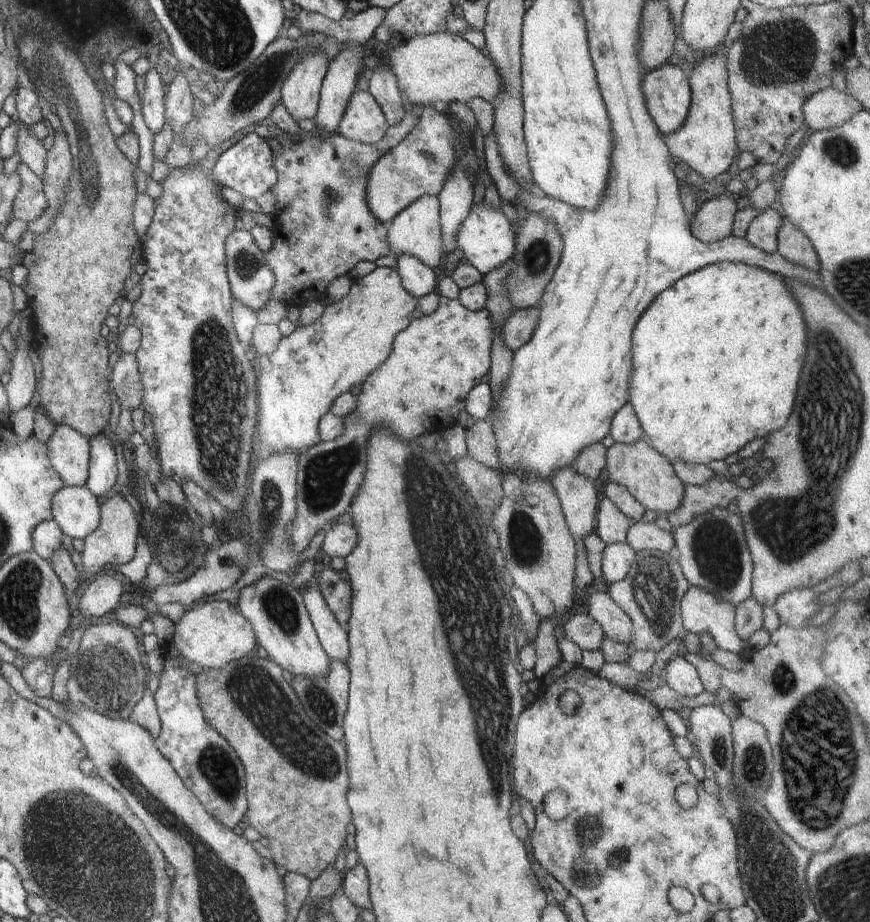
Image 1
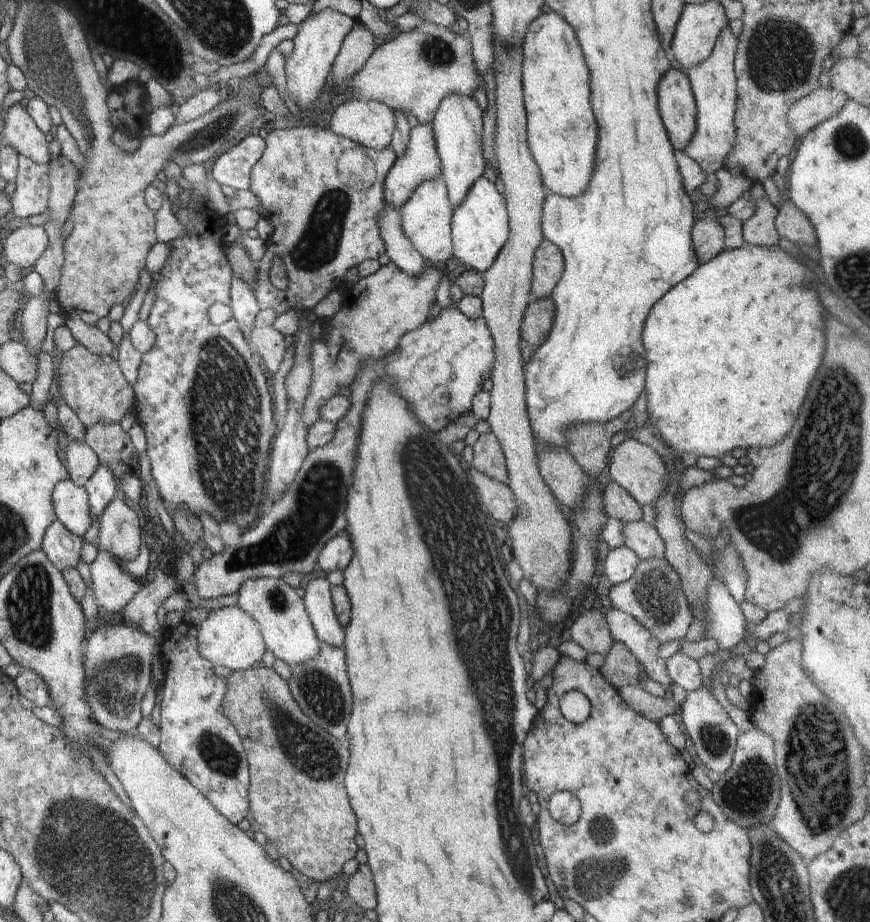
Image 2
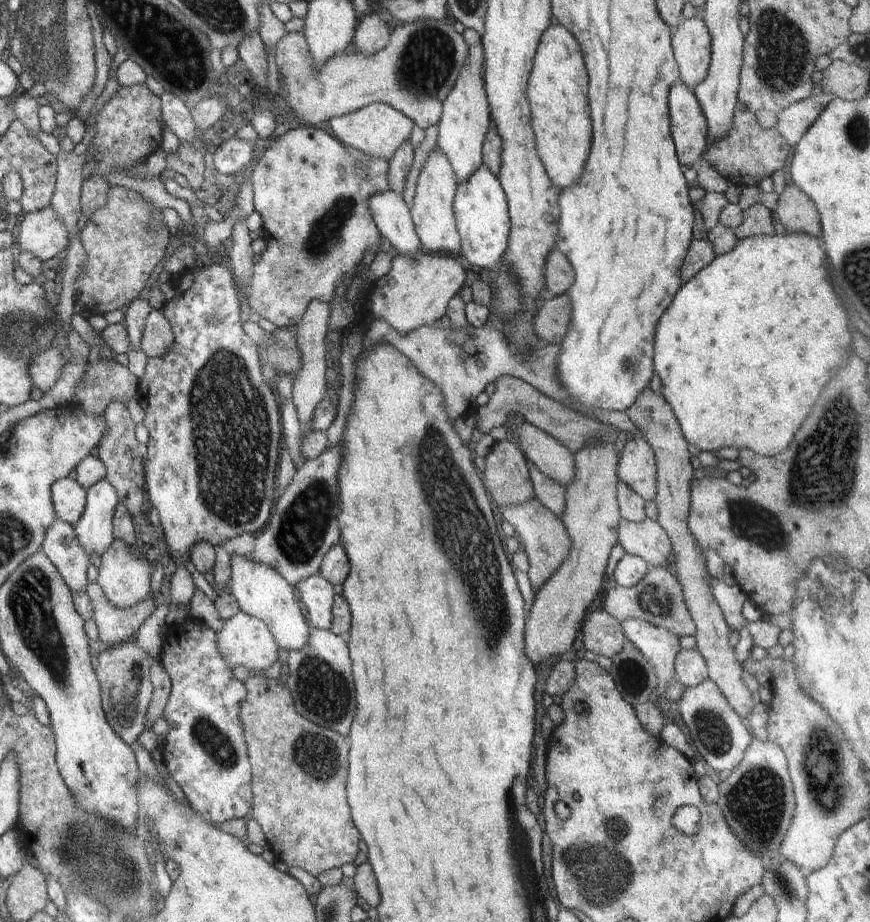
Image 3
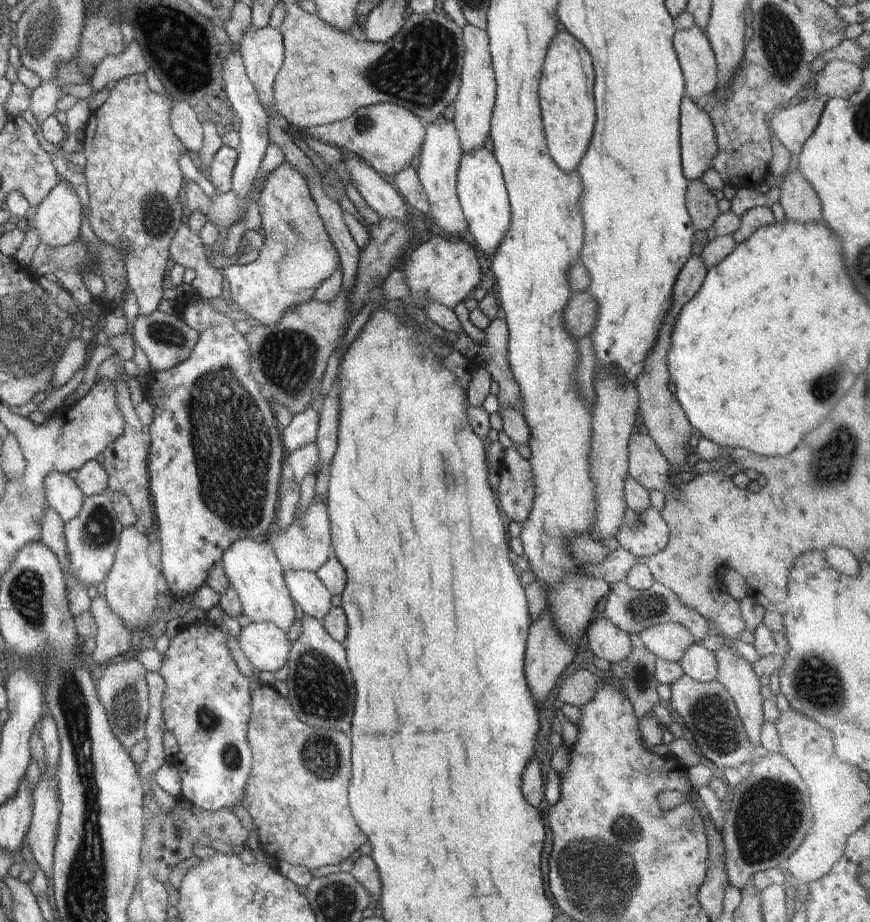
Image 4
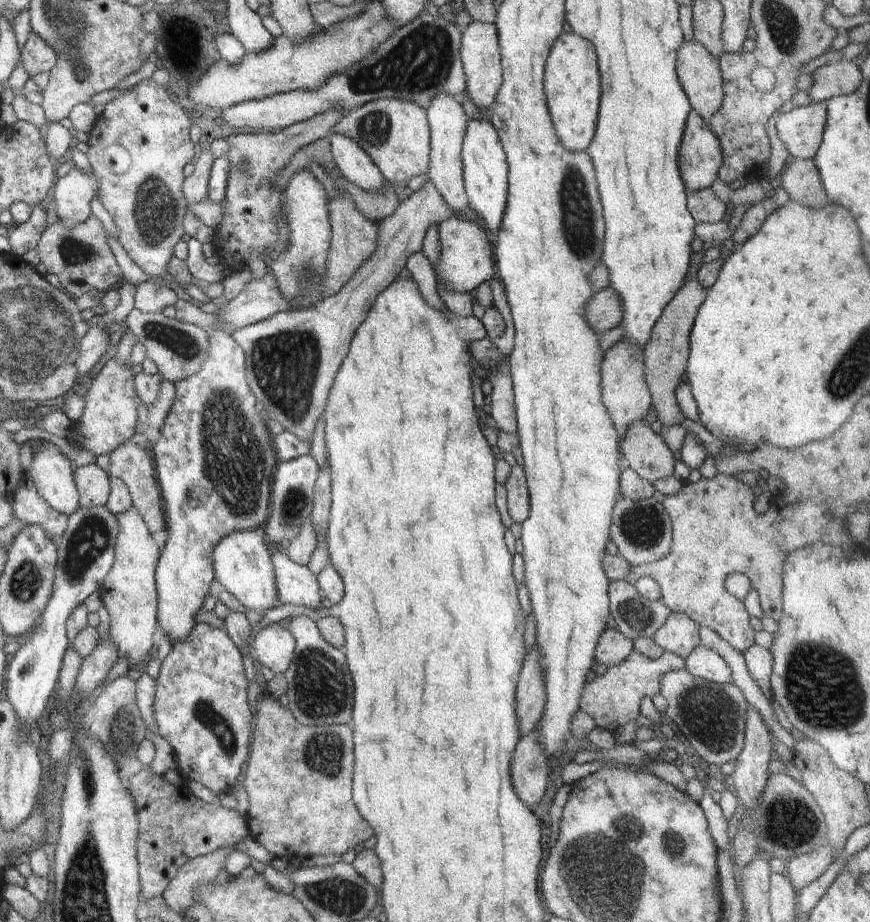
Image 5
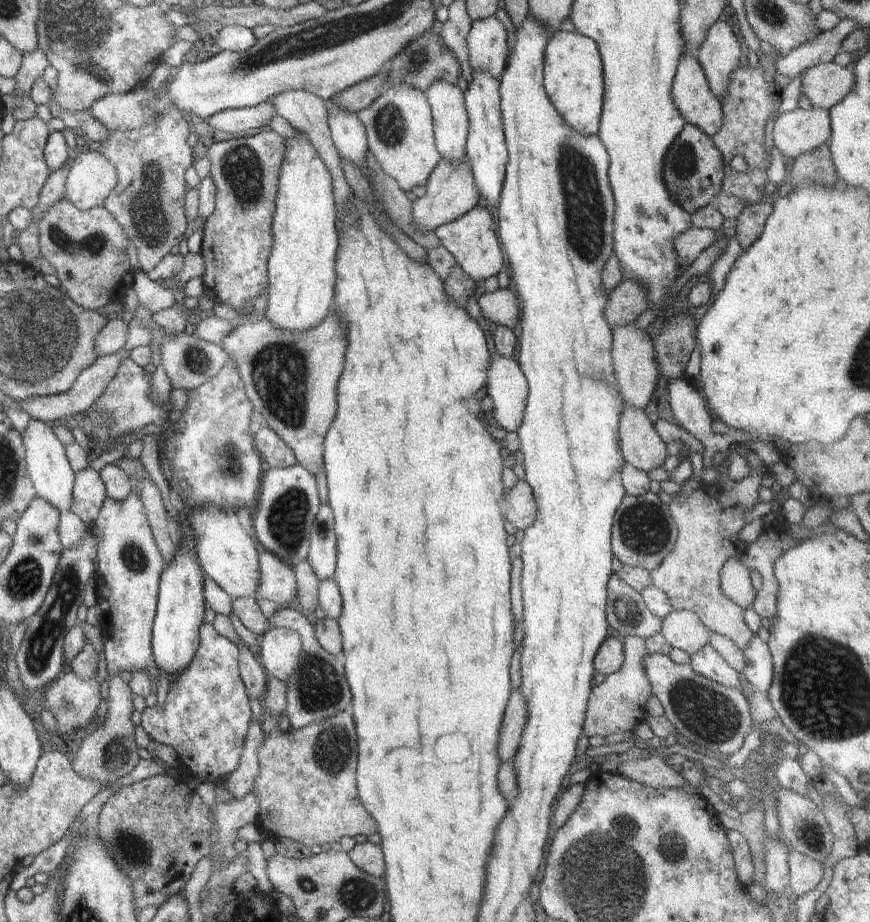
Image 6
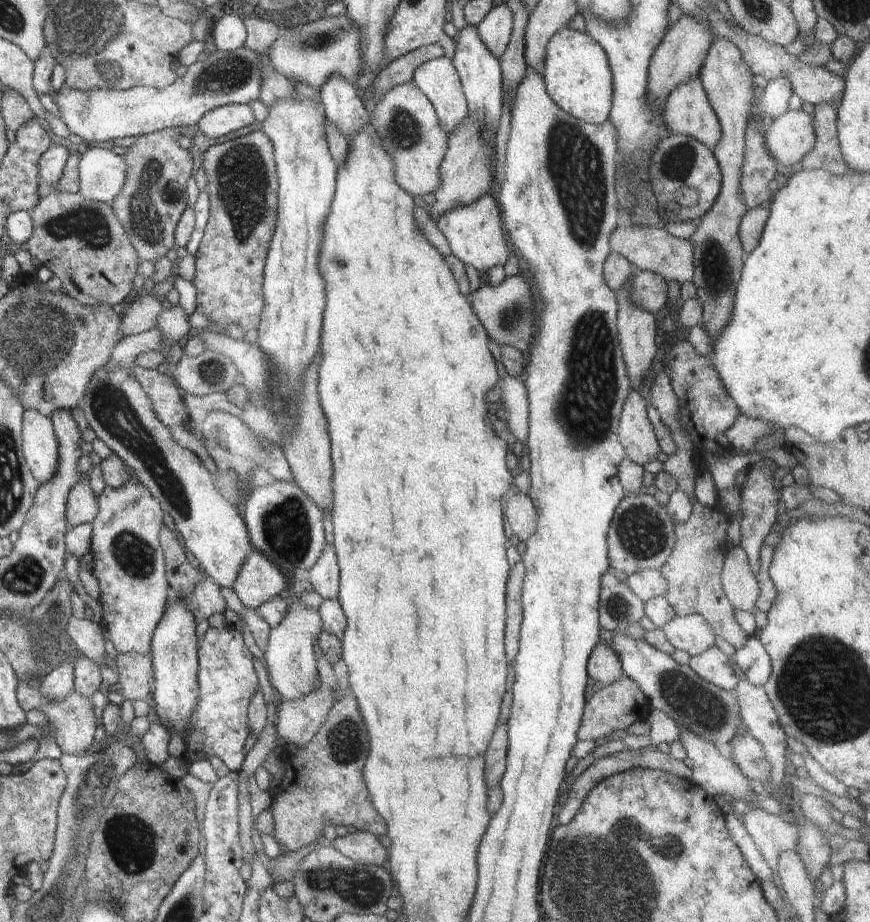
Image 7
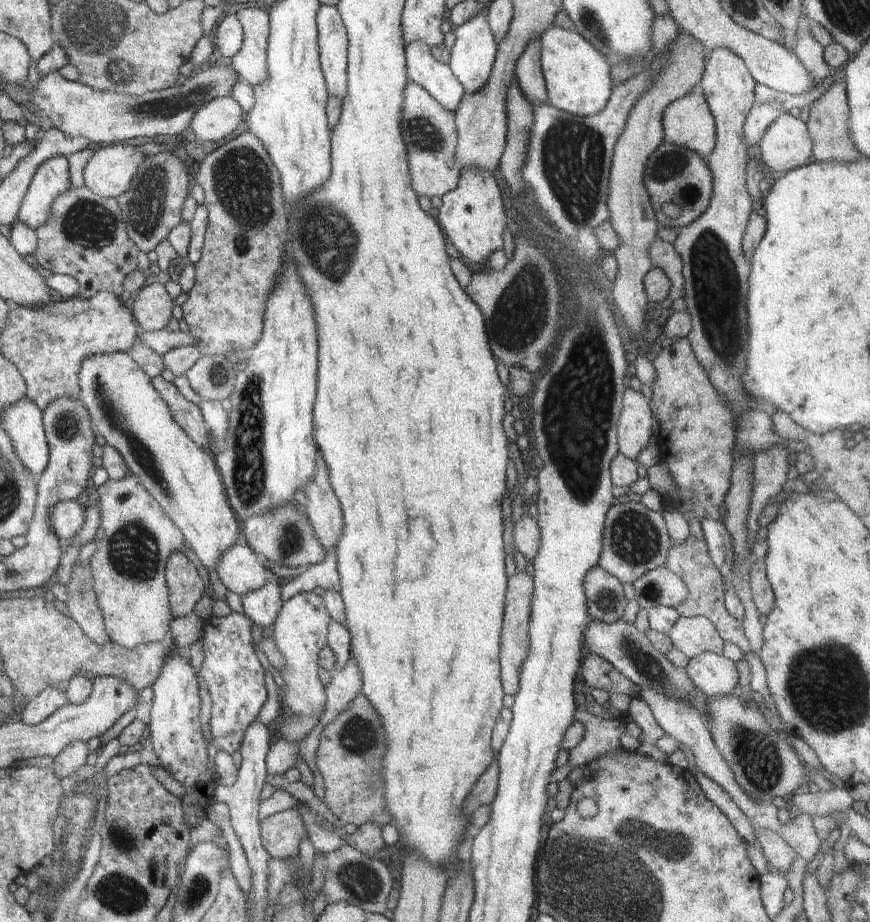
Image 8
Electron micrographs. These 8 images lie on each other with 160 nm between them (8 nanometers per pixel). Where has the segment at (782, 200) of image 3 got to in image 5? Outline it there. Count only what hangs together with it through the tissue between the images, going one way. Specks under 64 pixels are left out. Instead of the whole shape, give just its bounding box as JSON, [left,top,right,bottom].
[781,158,831,208]

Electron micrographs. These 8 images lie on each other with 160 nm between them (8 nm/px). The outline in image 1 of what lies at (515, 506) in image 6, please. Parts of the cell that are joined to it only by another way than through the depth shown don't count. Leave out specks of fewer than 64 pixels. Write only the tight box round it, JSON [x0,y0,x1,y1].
[465,420,500,472]

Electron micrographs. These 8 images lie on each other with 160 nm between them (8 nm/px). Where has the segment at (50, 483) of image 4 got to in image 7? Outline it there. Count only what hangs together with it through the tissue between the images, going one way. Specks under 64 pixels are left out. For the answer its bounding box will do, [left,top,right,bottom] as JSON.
[21,409,58,484]

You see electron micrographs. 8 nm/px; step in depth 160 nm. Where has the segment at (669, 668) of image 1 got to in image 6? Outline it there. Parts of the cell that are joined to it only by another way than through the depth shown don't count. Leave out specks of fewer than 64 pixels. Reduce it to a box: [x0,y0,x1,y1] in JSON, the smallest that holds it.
[689,644,742,690]

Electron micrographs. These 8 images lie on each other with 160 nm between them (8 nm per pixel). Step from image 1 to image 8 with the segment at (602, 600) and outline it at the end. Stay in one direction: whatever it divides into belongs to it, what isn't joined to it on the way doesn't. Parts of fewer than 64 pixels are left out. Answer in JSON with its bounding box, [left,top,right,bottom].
[667,616,723,658]

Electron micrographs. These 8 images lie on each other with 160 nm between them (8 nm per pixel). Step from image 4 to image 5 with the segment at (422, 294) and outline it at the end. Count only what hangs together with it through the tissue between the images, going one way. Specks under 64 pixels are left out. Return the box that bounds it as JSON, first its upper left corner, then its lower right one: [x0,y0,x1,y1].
[433,216,495,293]

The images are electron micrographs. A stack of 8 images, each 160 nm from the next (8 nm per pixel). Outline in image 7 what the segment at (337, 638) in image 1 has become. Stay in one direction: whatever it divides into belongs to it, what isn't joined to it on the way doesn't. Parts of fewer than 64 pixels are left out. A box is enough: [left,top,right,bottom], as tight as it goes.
[233,550,287,609]

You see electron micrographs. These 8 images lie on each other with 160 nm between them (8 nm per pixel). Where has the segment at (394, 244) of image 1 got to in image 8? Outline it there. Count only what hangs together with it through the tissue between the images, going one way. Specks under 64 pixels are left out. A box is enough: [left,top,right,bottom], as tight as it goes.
[405,40,466,114]

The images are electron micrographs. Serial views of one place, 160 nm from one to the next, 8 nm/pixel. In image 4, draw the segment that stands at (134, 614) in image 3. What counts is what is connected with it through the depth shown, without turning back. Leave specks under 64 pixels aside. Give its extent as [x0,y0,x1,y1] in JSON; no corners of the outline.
[89,595,132,666]

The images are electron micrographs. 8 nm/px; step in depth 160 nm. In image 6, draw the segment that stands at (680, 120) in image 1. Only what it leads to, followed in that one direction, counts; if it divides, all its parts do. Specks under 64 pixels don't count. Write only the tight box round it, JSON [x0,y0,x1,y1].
[664,125,724,214]

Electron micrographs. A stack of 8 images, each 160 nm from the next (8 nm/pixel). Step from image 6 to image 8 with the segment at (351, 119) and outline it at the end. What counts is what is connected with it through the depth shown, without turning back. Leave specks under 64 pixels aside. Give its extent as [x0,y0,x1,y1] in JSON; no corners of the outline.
[317,5,347,99]

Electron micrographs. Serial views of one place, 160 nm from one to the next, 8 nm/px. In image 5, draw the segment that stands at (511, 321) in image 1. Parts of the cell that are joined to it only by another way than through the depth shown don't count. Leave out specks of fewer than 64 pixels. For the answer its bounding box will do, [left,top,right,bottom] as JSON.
[585,287,623,335]

